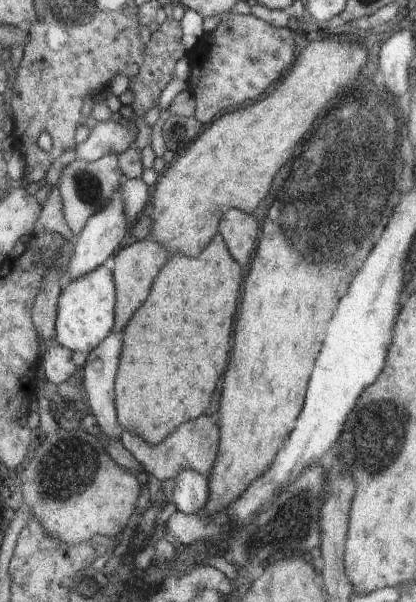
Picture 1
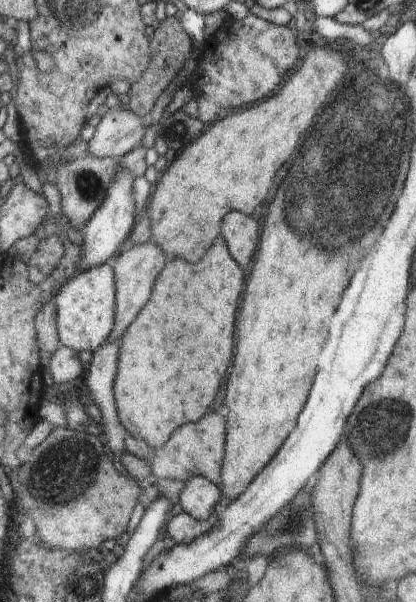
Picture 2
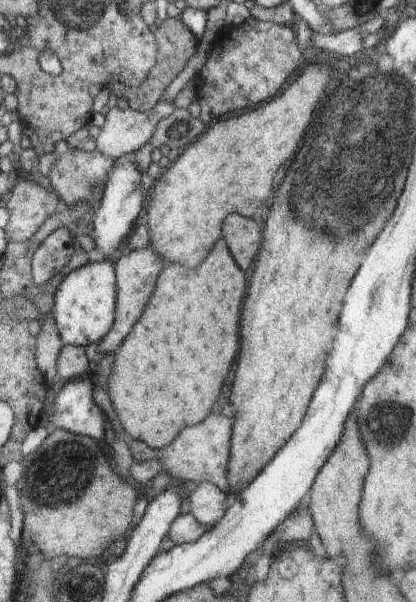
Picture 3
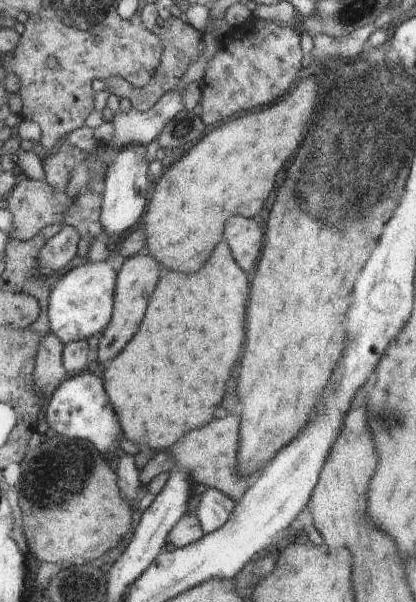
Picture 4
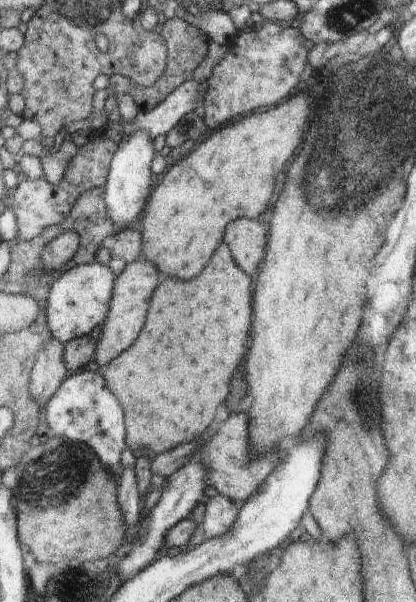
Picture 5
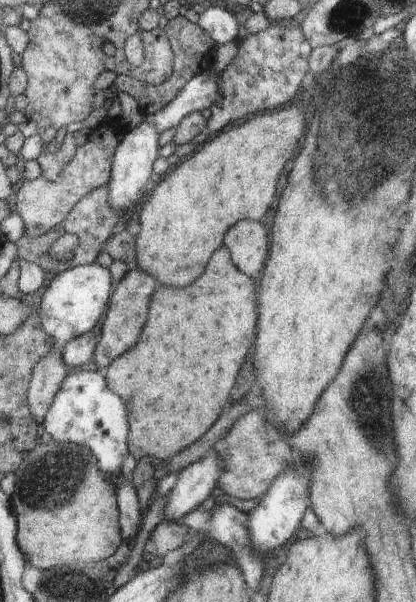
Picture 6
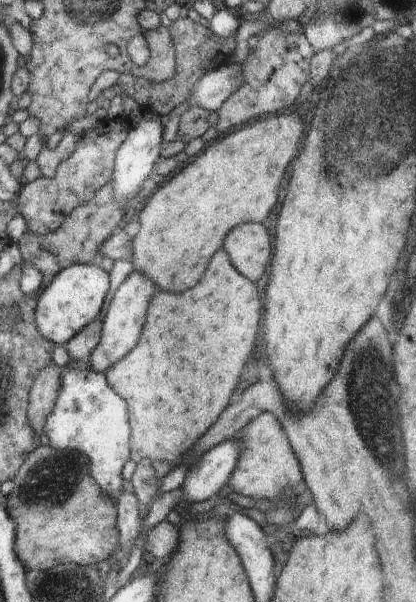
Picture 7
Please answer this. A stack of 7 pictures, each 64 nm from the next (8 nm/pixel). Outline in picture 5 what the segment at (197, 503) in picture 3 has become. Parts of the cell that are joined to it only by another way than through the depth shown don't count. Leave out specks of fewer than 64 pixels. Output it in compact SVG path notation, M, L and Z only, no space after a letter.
M224 496L210 497L204 504L204 518L202 518L205 538L220 538L220 536L224 538L232 530L238 518L238 511L238 508Z

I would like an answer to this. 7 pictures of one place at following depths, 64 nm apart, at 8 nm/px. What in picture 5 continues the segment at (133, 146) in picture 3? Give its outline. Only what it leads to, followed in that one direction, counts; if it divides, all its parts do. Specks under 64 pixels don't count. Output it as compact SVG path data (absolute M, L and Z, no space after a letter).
M190 78L166 96L153 110L140 111L134 120L125 125L120 120L118 123L124 127L123 136L143 131L154 140L160 135L166 135L184 114L194 111L200 103L203 104L206 90L206 80L197 82Z

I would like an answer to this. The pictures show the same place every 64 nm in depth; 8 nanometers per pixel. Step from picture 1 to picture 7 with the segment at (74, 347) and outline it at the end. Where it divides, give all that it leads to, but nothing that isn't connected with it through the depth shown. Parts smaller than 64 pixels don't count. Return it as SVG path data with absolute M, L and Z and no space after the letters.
M74 263L64 268L54 276L48 288L44 288L44 292L38 298L34 320L36 328L44 338L55 342L57 346L64 346L92 320L96 320L96 316L102 312L108 290L110 290L109 274L97 263Z

